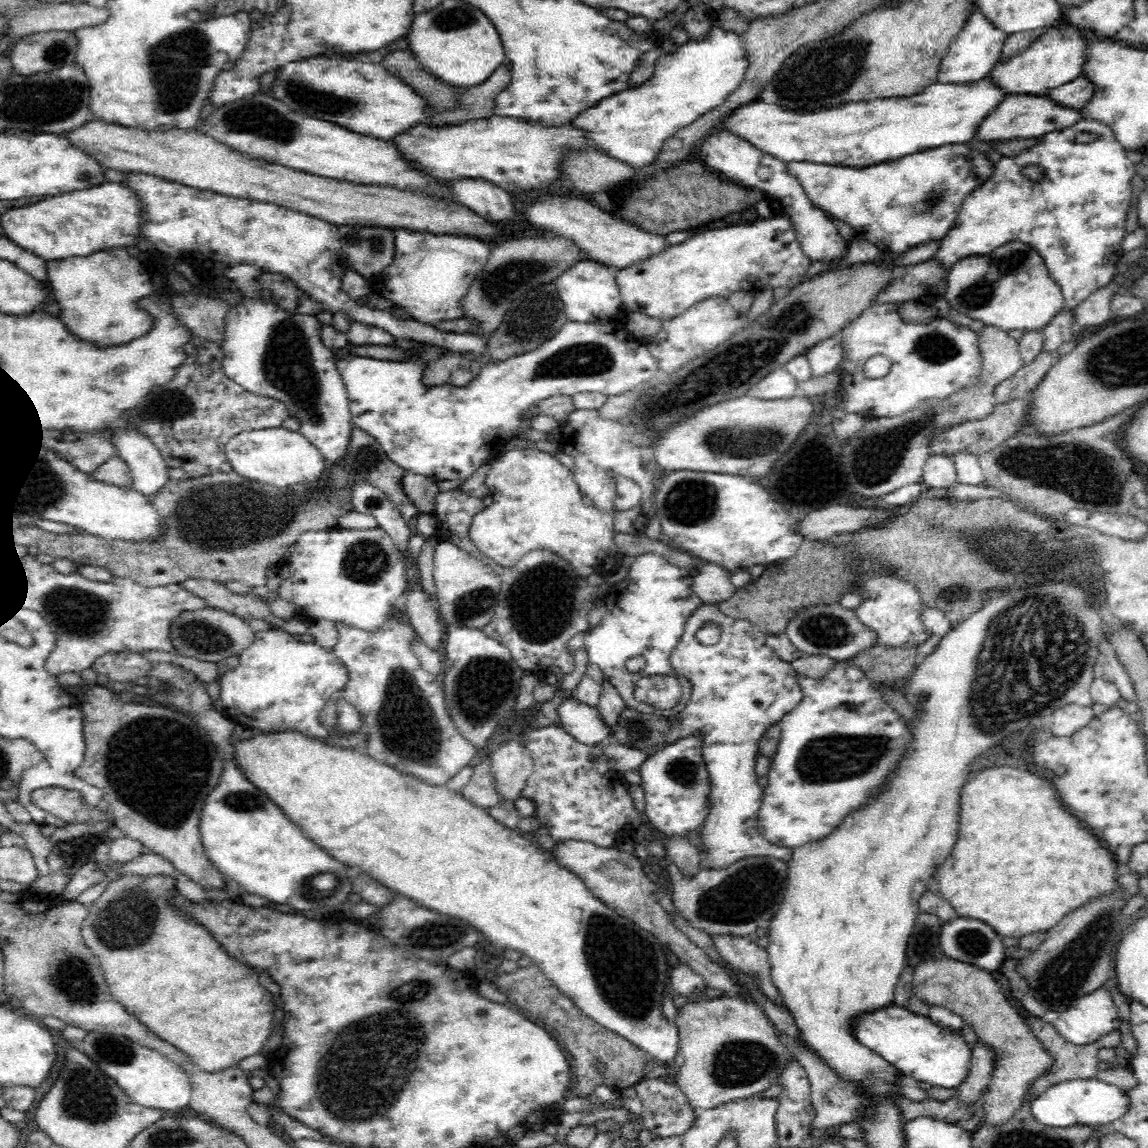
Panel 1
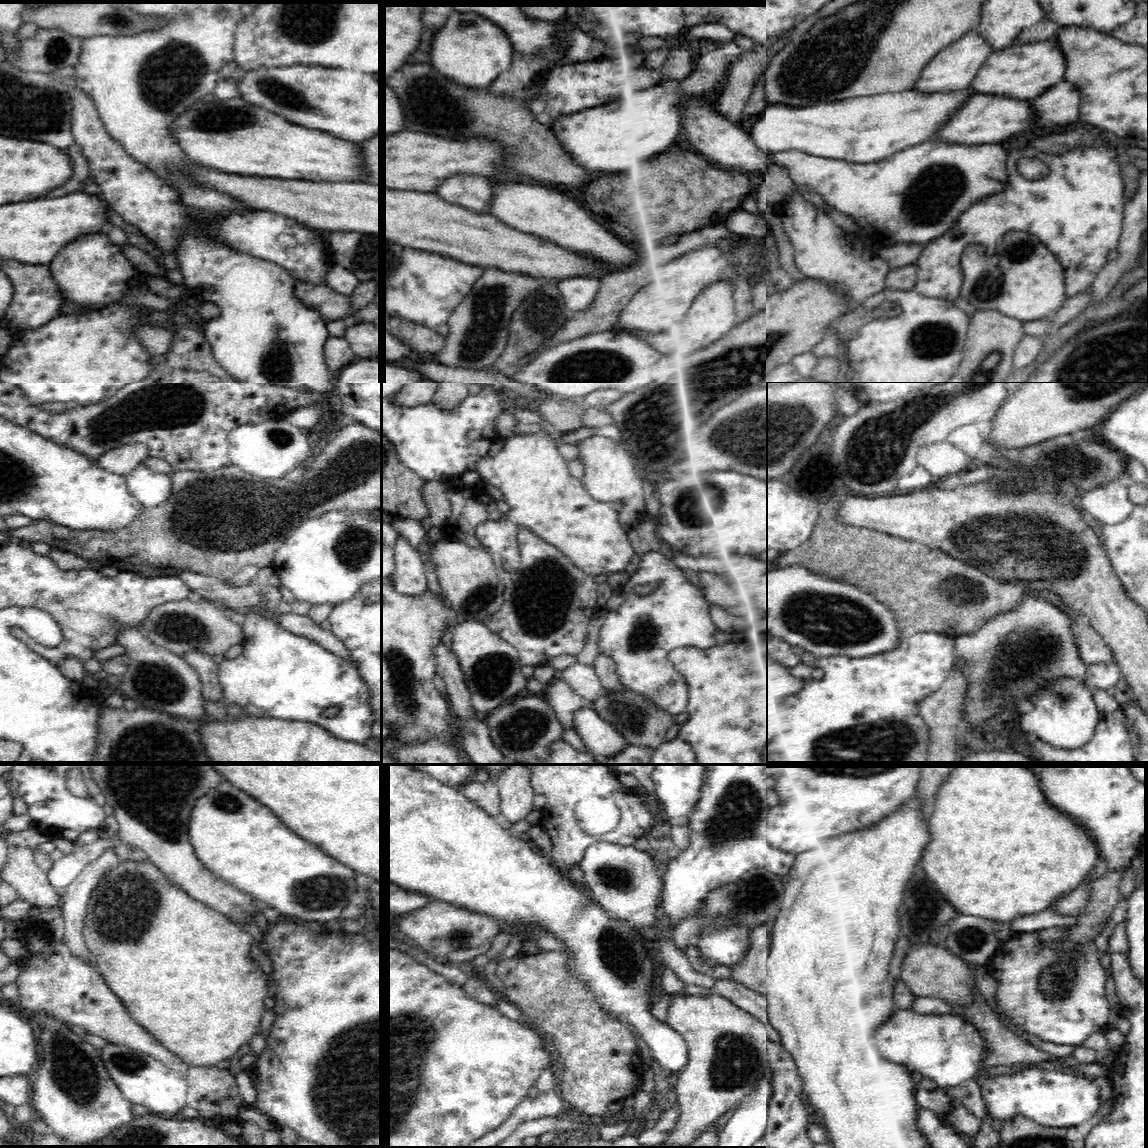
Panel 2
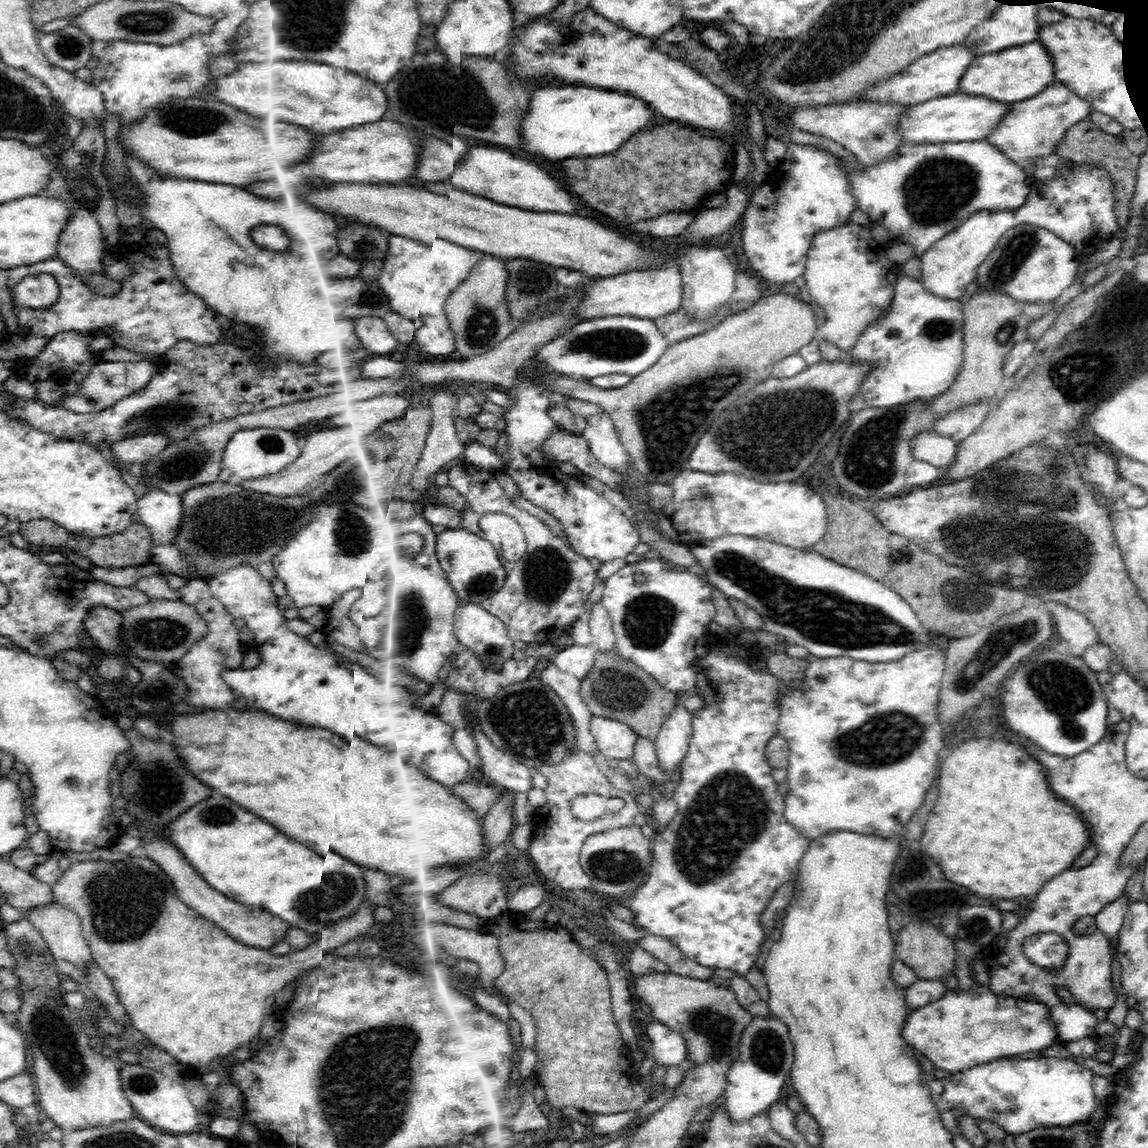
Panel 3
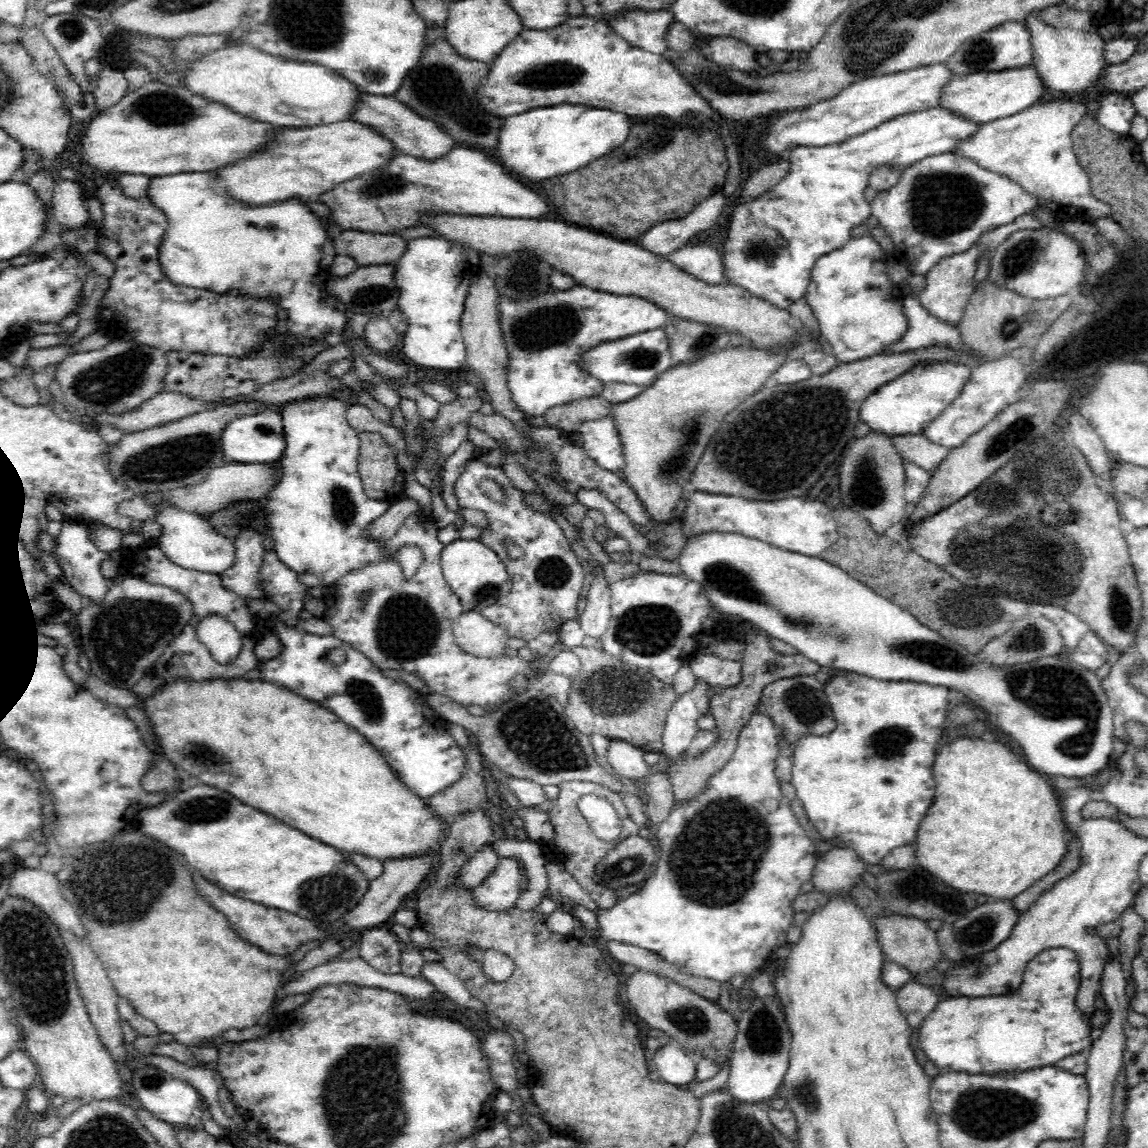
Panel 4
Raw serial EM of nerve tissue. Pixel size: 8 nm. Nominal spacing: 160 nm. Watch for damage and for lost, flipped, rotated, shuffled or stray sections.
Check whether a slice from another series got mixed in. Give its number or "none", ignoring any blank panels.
none

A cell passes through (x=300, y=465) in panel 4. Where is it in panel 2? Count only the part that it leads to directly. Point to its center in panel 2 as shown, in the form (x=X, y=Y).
(x=326, y=560)

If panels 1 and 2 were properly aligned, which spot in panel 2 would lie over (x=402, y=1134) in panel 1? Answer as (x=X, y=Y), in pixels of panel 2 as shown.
(x=410, y=1135)

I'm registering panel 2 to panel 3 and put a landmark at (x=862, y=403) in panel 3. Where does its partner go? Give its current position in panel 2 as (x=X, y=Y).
(x=863, y=406)

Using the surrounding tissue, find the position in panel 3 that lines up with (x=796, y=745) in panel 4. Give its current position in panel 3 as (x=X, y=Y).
(x=796, y=734)

